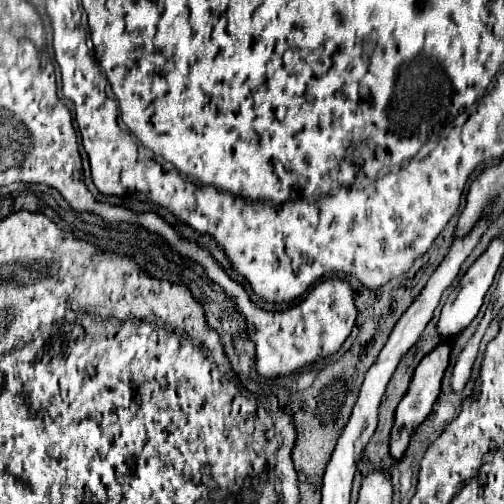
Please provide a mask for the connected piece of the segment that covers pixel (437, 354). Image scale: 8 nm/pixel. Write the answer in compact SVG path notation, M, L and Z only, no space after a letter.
M454 339L452 341L444 341L440 343L432 353L428 353L420 365L416 367L414 371L414 377L412 377L412 383L408 387L408 393L404 395L404 399L400 401L398 409L396 409L396 423L394 423L394 429L392 429L392 439L390 439L390 453L400 459L408 447L408 441L414 433L414 429L430 415L432 411L432 405L434 401L438 399L440 395L440 383L442 383L442 377L444 377L444 371L448 367L448 357L450 357L450 351L452 351L452 345L454 345Z

